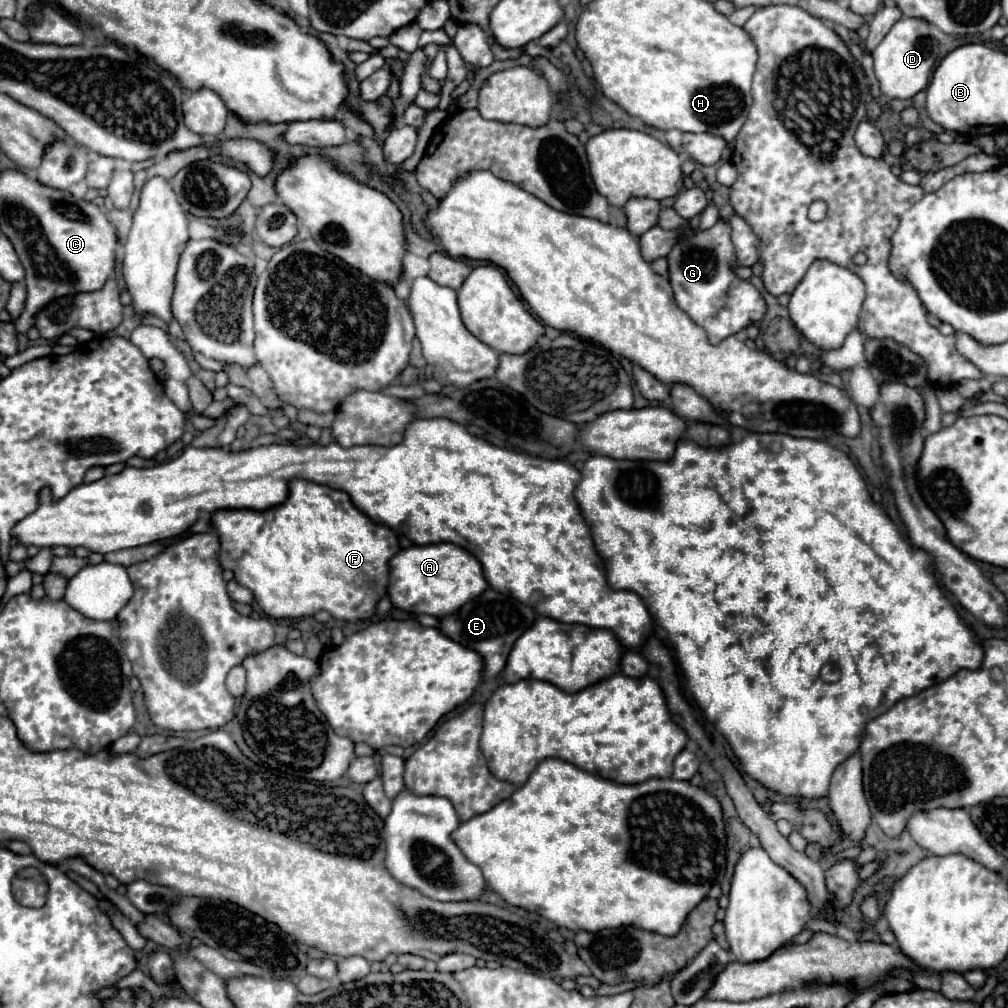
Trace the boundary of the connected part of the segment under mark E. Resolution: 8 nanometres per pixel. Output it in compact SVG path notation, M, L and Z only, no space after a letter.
M487 589L479 599L463 605L457 613L443 617L439 629L453 641L469 649L475 649L485 661L483 677L491 679L491 677L497 677L505 669L513 643L521 637L523 631L529 629L529 625L537 621L537 617L539 615L531 607L523 605L521 601L515 601L513 597L507 597L495 589Z

